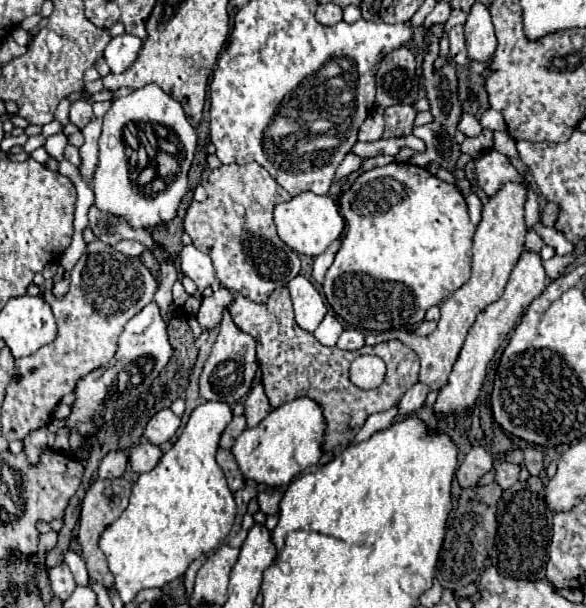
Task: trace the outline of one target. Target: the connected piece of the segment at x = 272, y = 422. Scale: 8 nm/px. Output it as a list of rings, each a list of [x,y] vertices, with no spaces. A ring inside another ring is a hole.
[[[309,398],[293,400],[271,410],[255,428],[247,428],[233,444],[231,452],[239,464],[245,480],[253,480],[265,486],[287,486],[295,476],[305,470],[313,470],[323,456],[321,436],[325,432],[325,422],[321,408]]]

